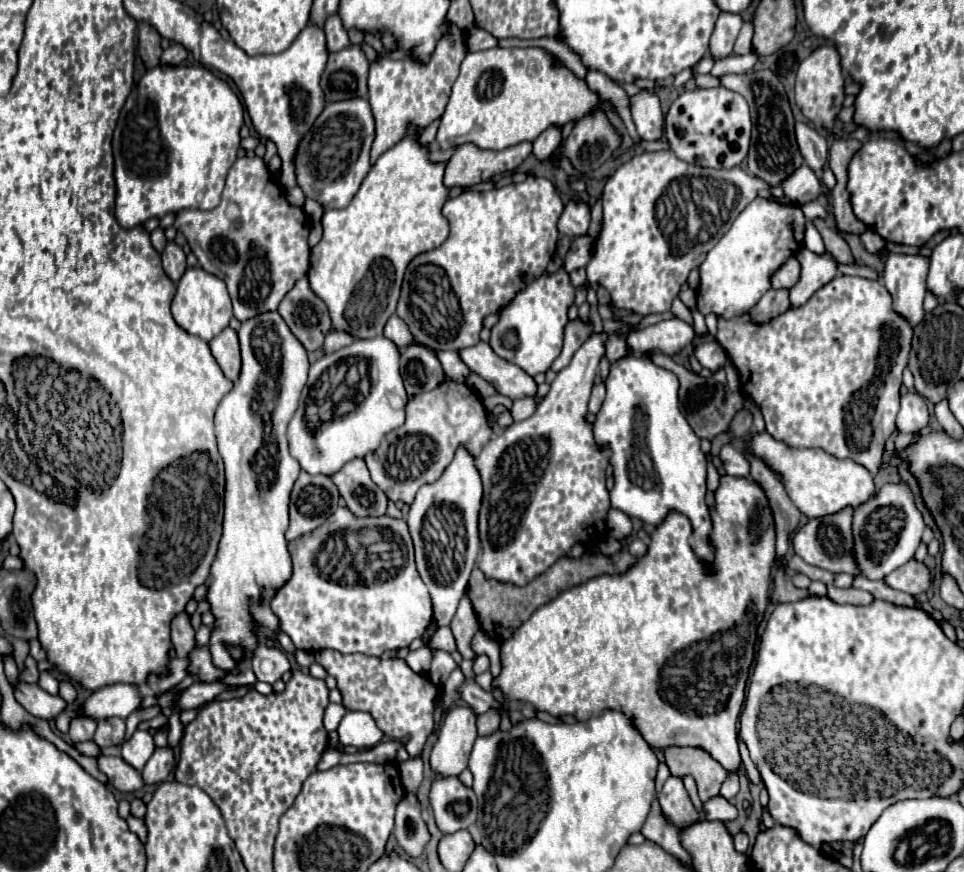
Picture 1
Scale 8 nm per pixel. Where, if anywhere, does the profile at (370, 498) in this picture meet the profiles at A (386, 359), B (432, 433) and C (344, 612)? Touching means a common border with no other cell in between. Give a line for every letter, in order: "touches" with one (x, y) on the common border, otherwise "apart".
A: touches (345, 463)
B: touches (374, 481)
C: touches (363, 516)

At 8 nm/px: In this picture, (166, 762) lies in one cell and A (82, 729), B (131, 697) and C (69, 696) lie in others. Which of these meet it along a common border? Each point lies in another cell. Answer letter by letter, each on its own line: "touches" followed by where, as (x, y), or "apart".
A: apart
B: apart
C: apart

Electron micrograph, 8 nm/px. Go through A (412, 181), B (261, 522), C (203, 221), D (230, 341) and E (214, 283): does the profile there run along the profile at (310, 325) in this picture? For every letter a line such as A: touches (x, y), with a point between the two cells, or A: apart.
A: touches (322, 301)
B: touches (292, 332)
C: touches (289, 291)
D: apart
E: apart

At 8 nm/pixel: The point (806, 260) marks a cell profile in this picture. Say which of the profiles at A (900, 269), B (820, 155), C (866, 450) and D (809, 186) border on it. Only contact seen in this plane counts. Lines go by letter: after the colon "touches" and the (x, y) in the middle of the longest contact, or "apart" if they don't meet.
A: apart
B: apart
C: touches (813, 293)
D: apart

